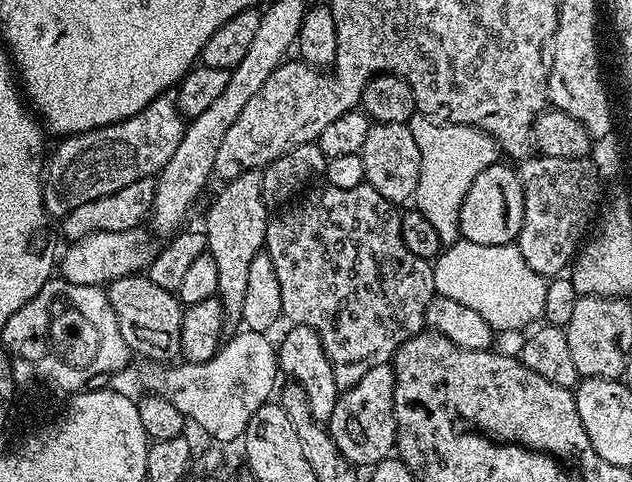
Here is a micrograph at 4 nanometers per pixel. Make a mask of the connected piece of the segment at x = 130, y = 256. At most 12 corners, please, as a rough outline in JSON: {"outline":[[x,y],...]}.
{"outline":[[142,230],[88,234],[60,256],[76,286],[149,269]]}

